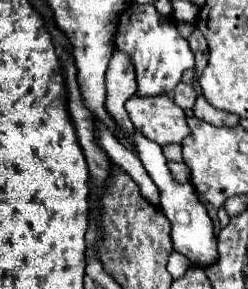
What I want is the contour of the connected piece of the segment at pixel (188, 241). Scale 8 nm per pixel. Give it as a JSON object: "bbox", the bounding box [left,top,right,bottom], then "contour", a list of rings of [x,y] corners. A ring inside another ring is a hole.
{"bbox":[133,131,217,267],"contour":[[[139,131],[133,135],[133,143],[135,143],[135,151],[137,157],[141,159],[143,167],[147,169],[149,177],[155,181],[155,185],[159,187],[159,195],[161,195],[161,207],[167,215],[167,219],[173,225],[171,231],[171,239],[173,239],[173,247],[175,251],[179,251],[181,255],[185,255],[193,265],[199,267],[209,267],[217,261],[217,237],[215,237],[215,229],[213,223],[207,215],[205,205],[197,199],[195,189],[191,183],[175,183],[171,177],[171,171],[167,169],[167,159],[161,153],[161,147],[153,141],[149,141],[147,137],[143,137]]]}

